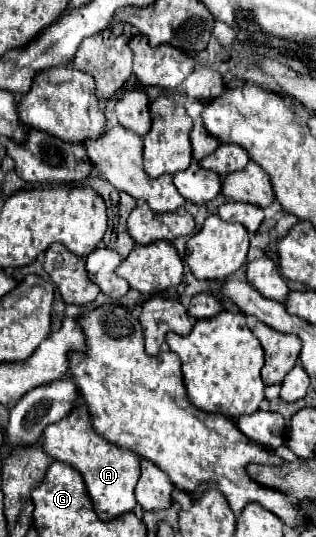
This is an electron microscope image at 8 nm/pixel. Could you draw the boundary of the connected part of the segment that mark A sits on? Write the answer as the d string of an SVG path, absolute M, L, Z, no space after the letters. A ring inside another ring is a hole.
M80 402L66 418L50 424L44 430L44 450L54 460L70 464L82 474L100 520L112 520L124 512L134 510L134 488L140 478L140 458L126 450L118 450L118 446L106 442L100 434L96 434L90 422L88 406L84 402Z

